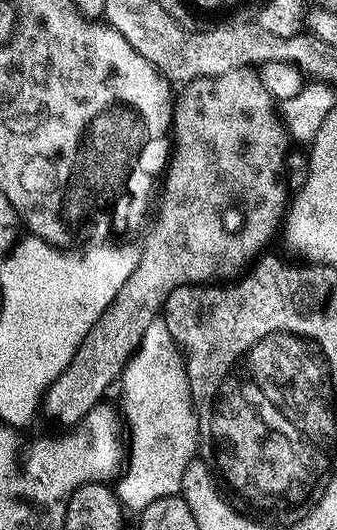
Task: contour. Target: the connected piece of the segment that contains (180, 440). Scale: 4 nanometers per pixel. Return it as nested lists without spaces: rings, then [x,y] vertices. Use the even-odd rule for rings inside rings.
[[[161,315],[149,323],[141,345],[126,363],[120,375],[120,389],[119,407],[131,435],[128,429],[124,475],[118,478],[115,492],[126,510],[141,513],[153,501],[180,492],[185,469],[198,450],[199,421],[191,401],[186,360]]]

